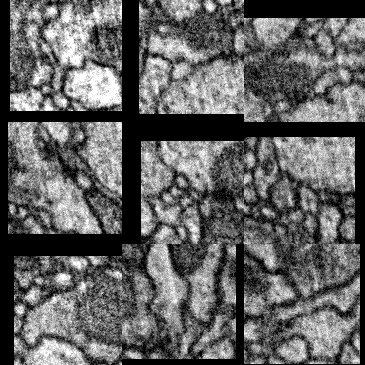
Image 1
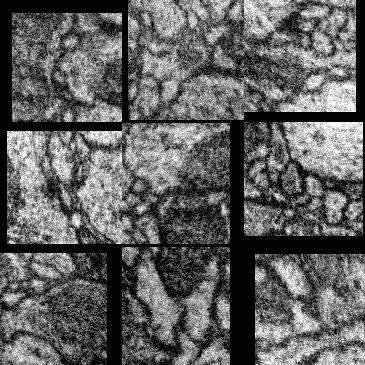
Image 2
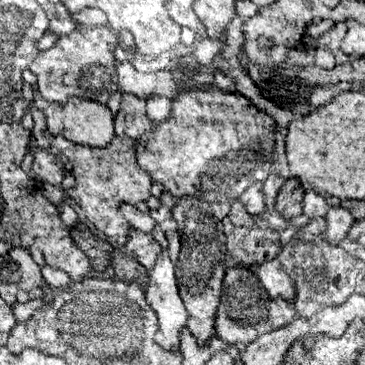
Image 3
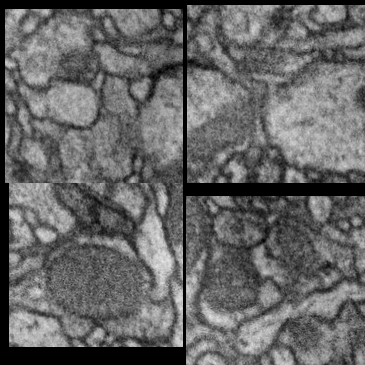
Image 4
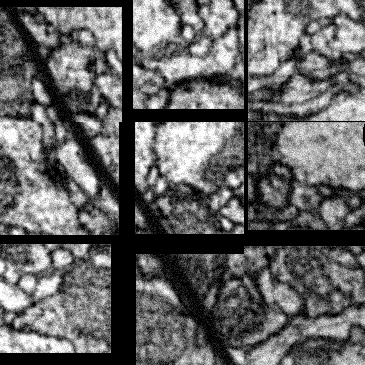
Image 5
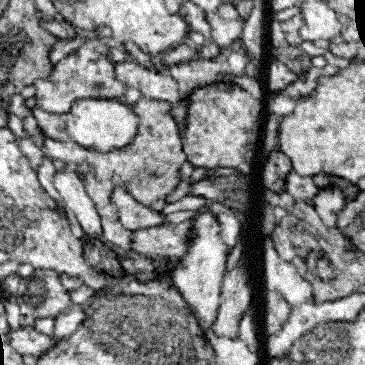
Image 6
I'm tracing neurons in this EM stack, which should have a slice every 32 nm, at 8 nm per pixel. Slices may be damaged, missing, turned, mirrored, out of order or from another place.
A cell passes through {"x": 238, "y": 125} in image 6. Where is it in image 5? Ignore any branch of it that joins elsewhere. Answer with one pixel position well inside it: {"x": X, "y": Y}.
{"x": 208, "y": 139}

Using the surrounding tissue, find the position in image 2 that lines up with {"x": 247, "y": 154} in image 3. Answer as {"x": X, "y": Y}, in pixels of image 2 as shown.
{"x": 249, "y": 129}

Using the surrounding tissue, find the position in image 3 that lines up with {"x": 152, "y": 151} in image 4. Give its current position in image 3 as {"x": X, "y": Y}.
{"x": 171, "y": 175}

